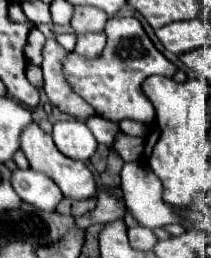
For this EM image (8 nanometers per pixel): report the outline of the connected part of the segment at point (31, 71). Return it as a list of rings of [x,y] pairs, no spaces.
[[[28,65],[28,67],[26,67],[26,77],[28,77],[28,81],[30,81],[36,89],[42,87],[42,69],[40,69],[38,65]]]

